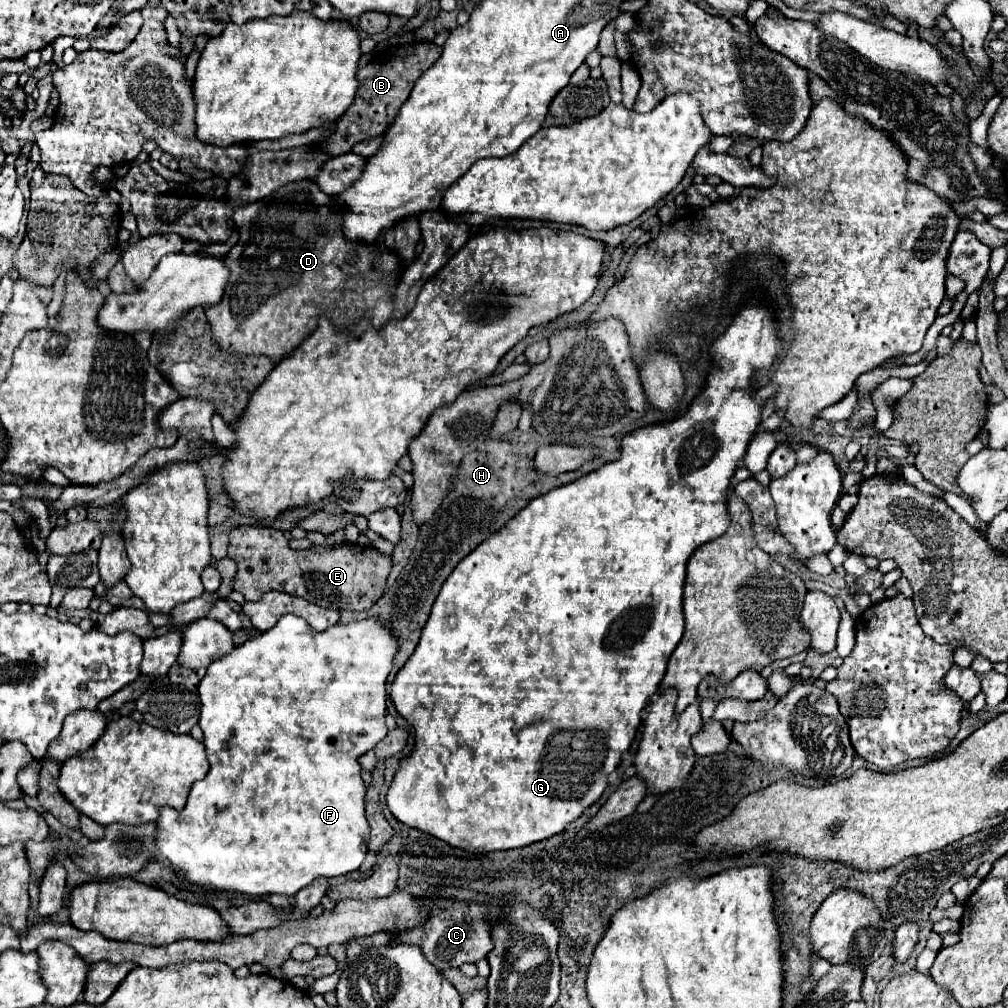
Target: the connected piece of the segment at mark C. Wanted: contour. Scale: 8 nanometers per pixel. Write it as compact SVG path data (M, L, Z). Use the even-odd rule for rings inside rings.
M453 903L451 907L447 907L443 911L435 909L425 923L417 925L413 929L393 931L395 945L397 943L419 945L423 955L427 957L427 961L433 963L433 967L441 973L447 969L461 967L463 963L477 963L479 959L485 959L493 947L493 941L489 935L489 923L483 919L485 913L487 913L487 909L477 903Z

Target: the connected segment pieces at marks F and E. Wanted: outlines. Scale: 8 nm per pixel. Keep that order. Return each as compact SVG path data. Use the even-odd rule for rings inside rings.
M283 615L273 629L245 641L243 645L235 647L229 655L223 655L221 659L213 661L199 683L199 699L201 699L199 727L205 735L203 745L211 769L205 775L205 779L193 783L185 809L181 811L175 811L171 807L161 809L161 815L157 819L155 861L175 871L181 871L191 885L203 889L209 887L227 893L243 893L251 897L261 897L271 893L289 897L319 877L339 877L357 871L367 855L367 843L369 843L369 823L365 819L365 783L361 779L361 767L357 759L367 751L371 751L387 735L387 727L385 727L387 697L385 697L383 683L387 683L387 675L393 667L391 663L395 651L397 651L397 643L393 635L389 635L389 627L381 627L377 619L363 619L347 625L339 623L323 633L315 633L313 627L305 623L305 619L297 615Z
M237 527L229 533L229 559L237 563L233 587L245 601L257 601L267 591L283 591L337 611L367 611L383 595L391 559L377 549L343 543L329 551L287 551L287 545L283 533L273 527Z

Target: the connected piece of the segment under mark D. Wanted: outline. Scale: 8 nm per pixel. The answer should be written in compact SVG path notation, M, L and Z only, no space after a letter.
M263 201L235 209L233 221L239 225L239 241L227 255L231 277L223 301L205 307L211 337L219 349L231 351L233 355L265 355L277 363L289 355L305 335L313 333L321 315L335 319L335 327L343 331L353 327L361 317L367 317L375 329L381 329L391 319L393 293L401 279L399 259L389 251L375 251L373 245L347 241L341 231L341 219L343 215L331 215L323 225L315 219L315 209L289 209Z

